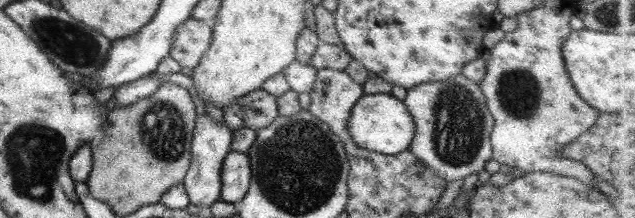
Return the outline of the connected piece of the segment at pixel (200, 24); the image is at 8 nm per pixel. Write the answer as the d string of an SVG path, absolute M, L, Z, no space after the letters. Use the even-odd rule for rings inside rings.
M192 17L186 19L175 29L168 56L178 62L180 68L193 70L212 41L213 28L209 22L194 20Z

